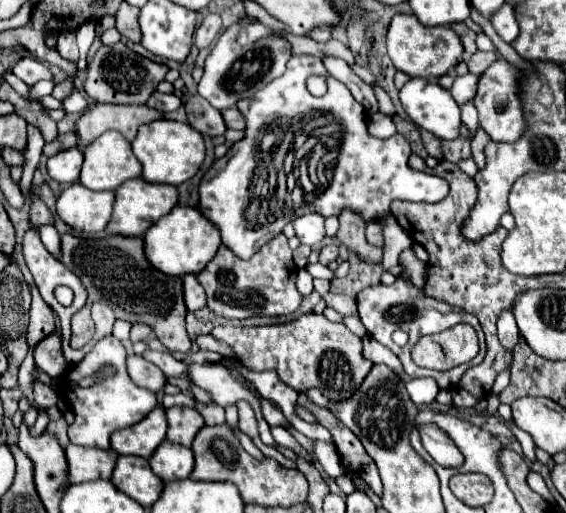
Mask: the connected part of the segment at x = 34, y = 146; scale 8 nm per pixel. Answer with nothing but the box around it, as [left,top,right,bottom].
[19,124,45,197]

